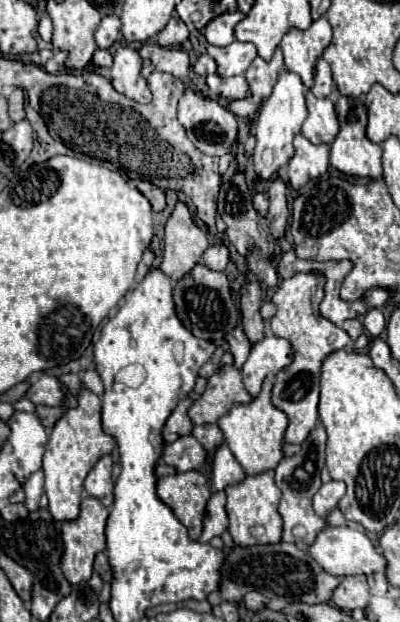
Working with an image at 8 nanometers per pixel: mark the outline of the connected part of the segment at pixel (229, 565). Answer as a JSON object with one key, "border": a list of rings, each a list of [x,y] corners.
{"border":[[[279,541],[275,545],[253,545],[253,547],[235,545],[221,565],[219,595],[223,601],[239,603],[245,593],[259,591],[273,603],[303,601],[315,605],[331,601],[331,593],[337,585],[339,579],[323,571],[319,563],[305,549],[297,547],[295,543]]]}

